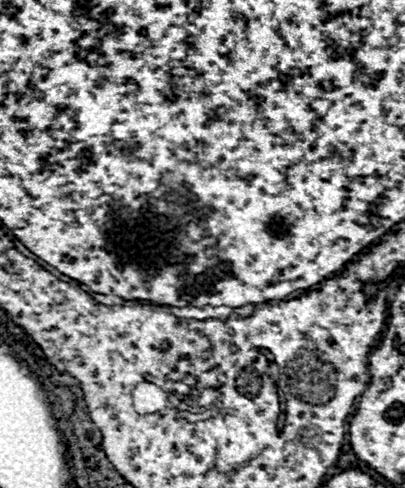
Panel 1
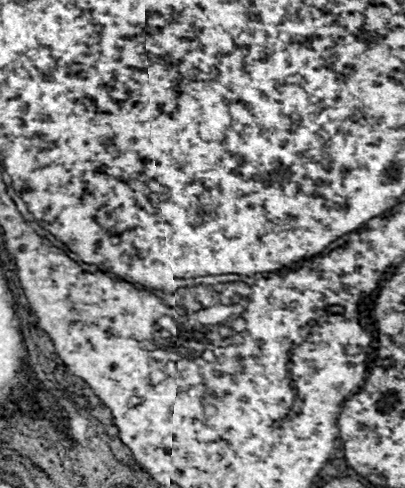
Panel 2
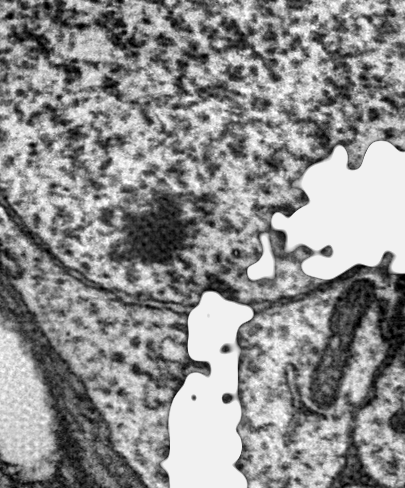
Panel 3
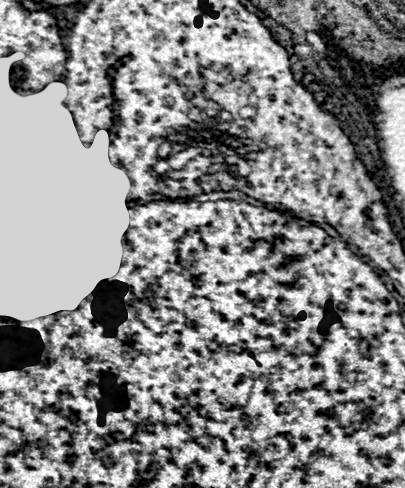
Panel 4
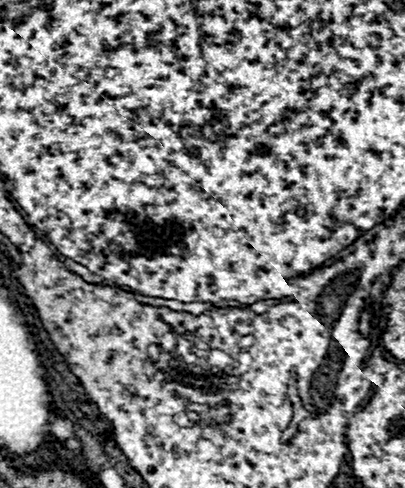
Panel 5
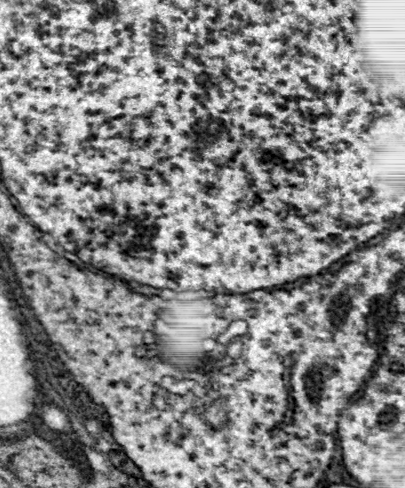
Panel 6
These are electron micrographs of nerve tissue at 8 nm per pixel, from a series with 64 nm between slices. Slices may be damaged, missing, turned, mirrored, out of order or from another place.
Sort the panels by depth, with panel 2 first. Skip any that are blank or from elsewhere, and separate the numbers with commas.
2, 4, 6, 5, 3, 1

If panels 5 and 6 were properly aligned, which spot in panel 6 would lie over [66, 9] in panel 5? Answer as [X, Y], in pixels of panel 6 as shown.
[74, 16]

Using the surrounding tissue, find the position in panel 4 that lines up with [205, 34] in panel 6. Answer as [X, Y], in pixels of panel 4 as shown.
[203, 454]

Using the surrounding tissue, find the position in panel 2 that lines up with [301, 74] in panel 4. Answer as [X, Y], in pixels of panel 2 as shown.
[103, 421]

